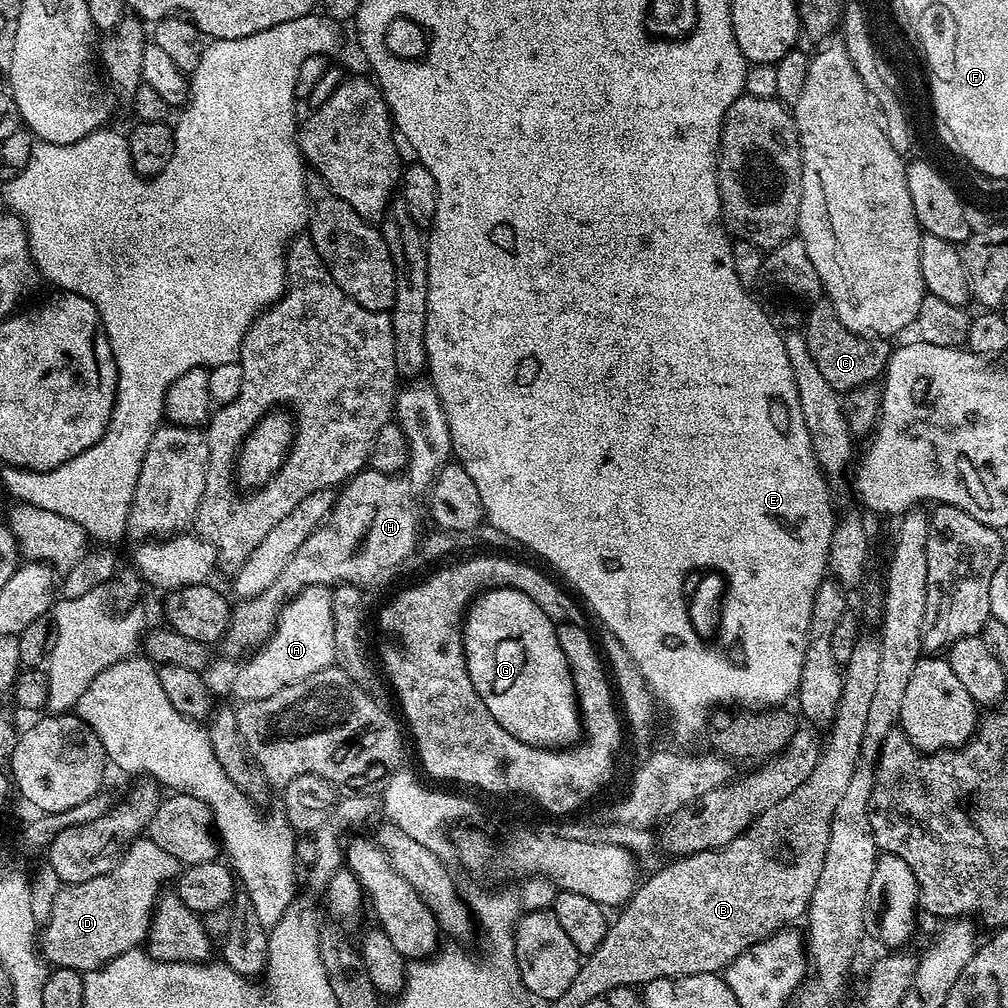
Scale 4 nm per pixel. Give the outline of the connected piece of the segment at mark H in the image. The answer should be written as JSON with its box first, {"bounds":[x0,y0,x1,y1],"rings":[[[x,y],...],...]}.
{"bounds":[226,470,418,654],"rings":[[[371,470],[357,472],[339,489],[336,504],[327,520],[314,530],[314,534],[310,534],[310,538],[306,538],[306,542],[302,542],[302,546],[298,546],[290,562],[286,562],[286,570],[282,570],[282,574],[278,574],[278,578],[274,578],[274,582],[270,582],[266,590],[262,590],[257,596],[241,599],[240,605],[237,608],[235,605],[231,609],[226,631],[229,650],[248,654],[265,644],[276,629],[276,621],[280,619],[280,609],[302,589],[319,584],[365,586],[364,584],[370,583],[371,580],[378,579],[383,572],[398,567],[408,555],[412,556],[418,547],[416,504],[412,499],[414,499],[414,493],[403,475],[387,476]]]}

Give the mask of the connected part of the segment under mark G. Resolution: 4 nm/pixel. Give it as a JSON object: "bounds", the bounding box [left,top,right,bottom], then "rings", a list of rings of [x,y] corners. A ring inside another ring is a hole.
{"bounds":[462,588,581,749],"rings":[[[491,588],[490,591],[473,599],[466,613],[462,635],[464,637],[464,657],[470,674],[470,682],[474,682],[474,690],[478,690],[478,698],[482,698],[482,702],[486,702],[486,710],[490,710],[494,722],[498,722],[498,726],[502,726],[502,730],[514,734],[514,738],[518,738],[522,742],[533,744],[535,748],[567,749],[581,739],[580,710],[576,702],[576,687],[572,681],[572,671],[566,662],[566,654],[562,654],[562,646],[558,646],[556,624],[545,614],[542,606],[538,606],[538,602],[534,602],[526,594],[513,588]]]}

